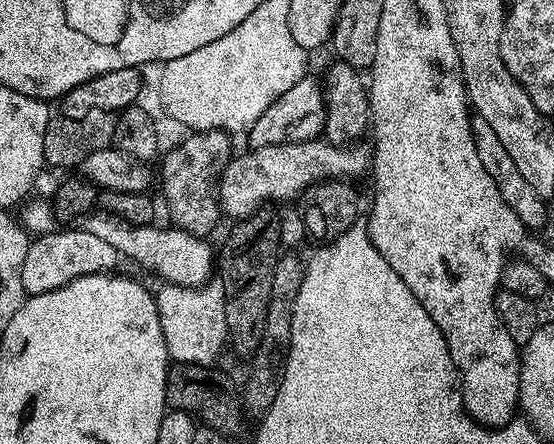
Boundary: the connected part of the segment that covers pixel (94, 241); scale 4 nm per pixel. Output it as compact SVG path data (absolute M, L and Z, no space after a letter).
M54 230L38 235L30 243L27 258L23 262L23 286L29 296L47 294L56 288L67 286L75 278L90 276L96 272L109 272L119 261L119 254L103 238L84 230L60 232Z

